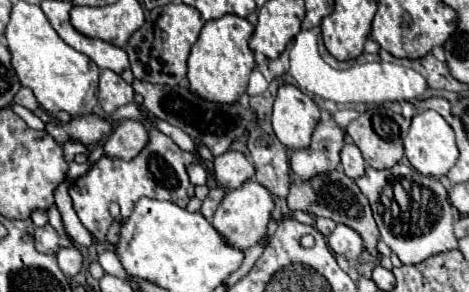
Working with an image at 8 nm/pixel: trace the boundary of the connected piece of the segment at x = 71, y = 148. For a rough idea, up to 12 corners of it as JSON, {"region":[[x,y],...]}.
{"region":[[65,143],[65,159],[73,161],[77,153],[89,155],[83,143]]}

